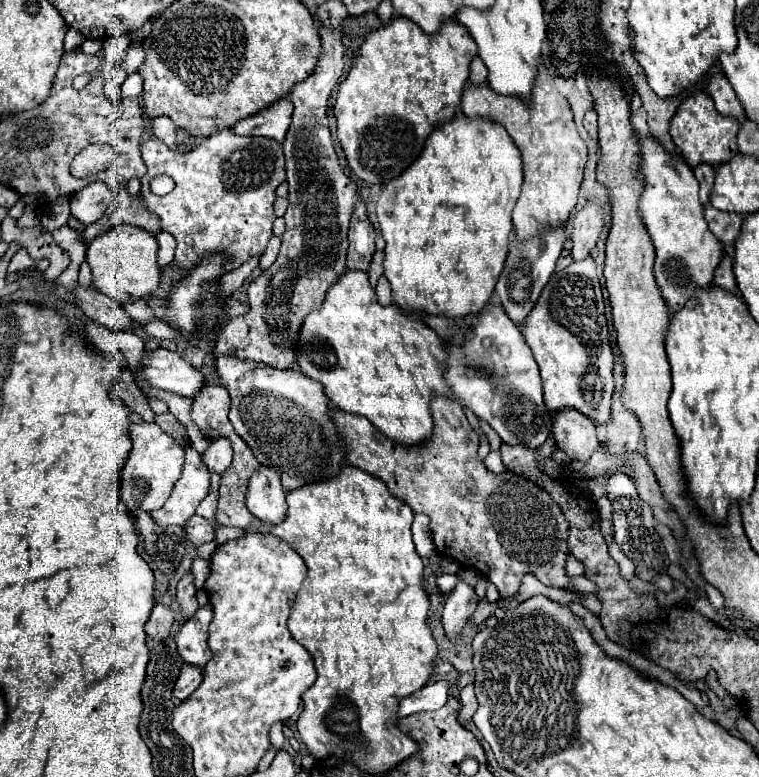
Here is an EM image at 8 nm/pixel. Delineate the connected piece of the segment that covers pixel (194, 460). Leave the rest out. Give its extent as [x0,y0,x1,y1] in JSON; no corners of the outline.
[150,445,210,527]

